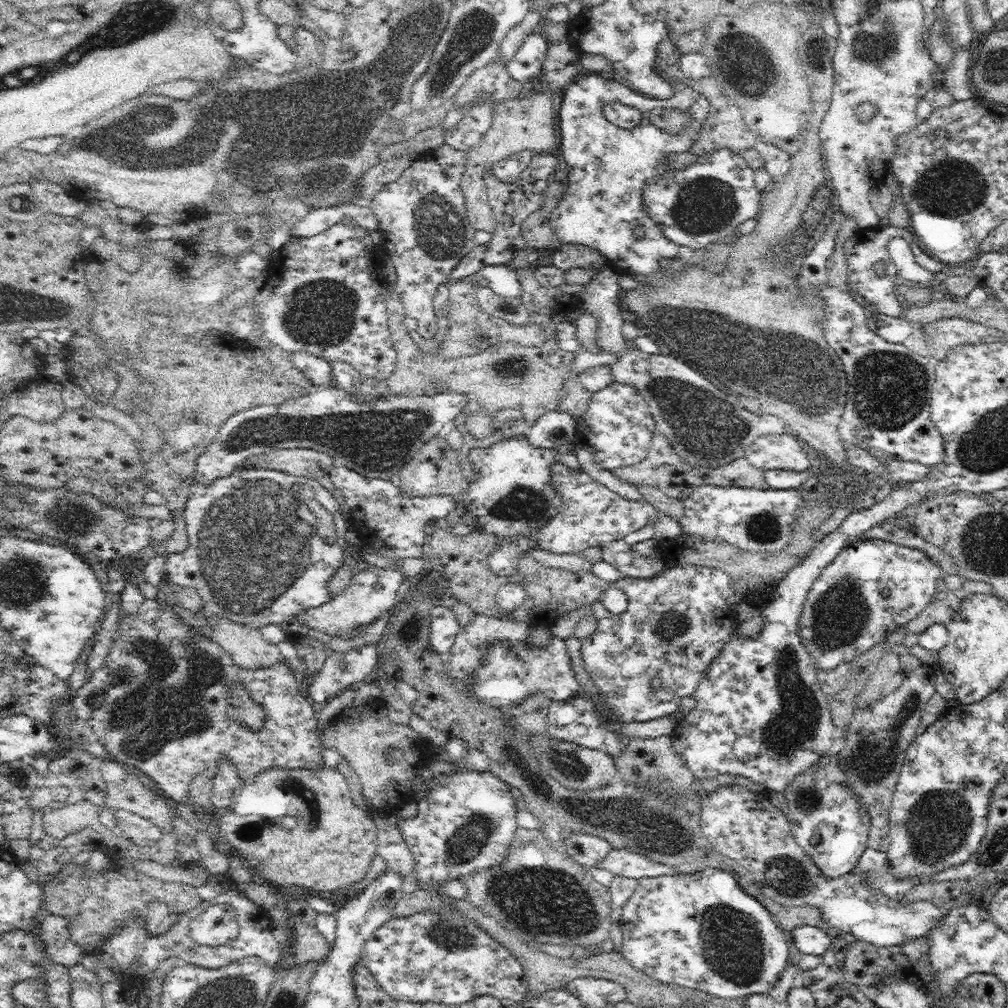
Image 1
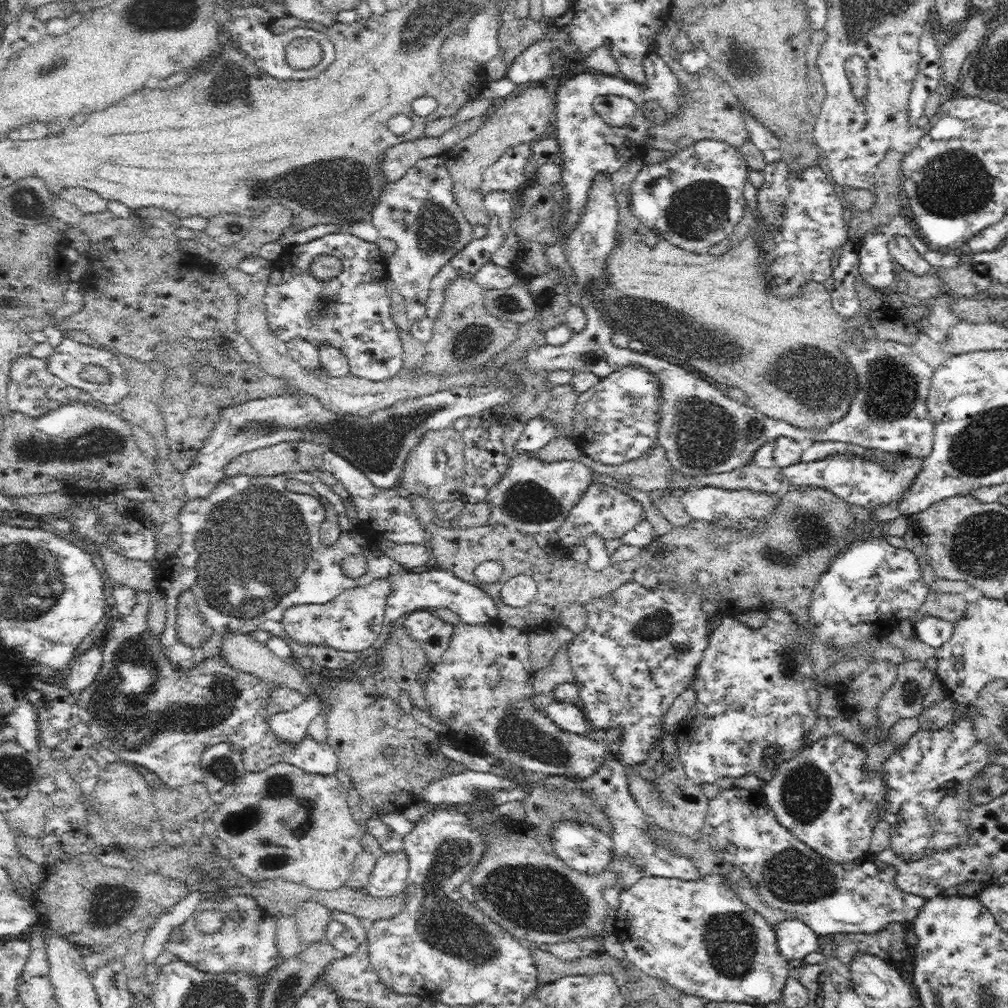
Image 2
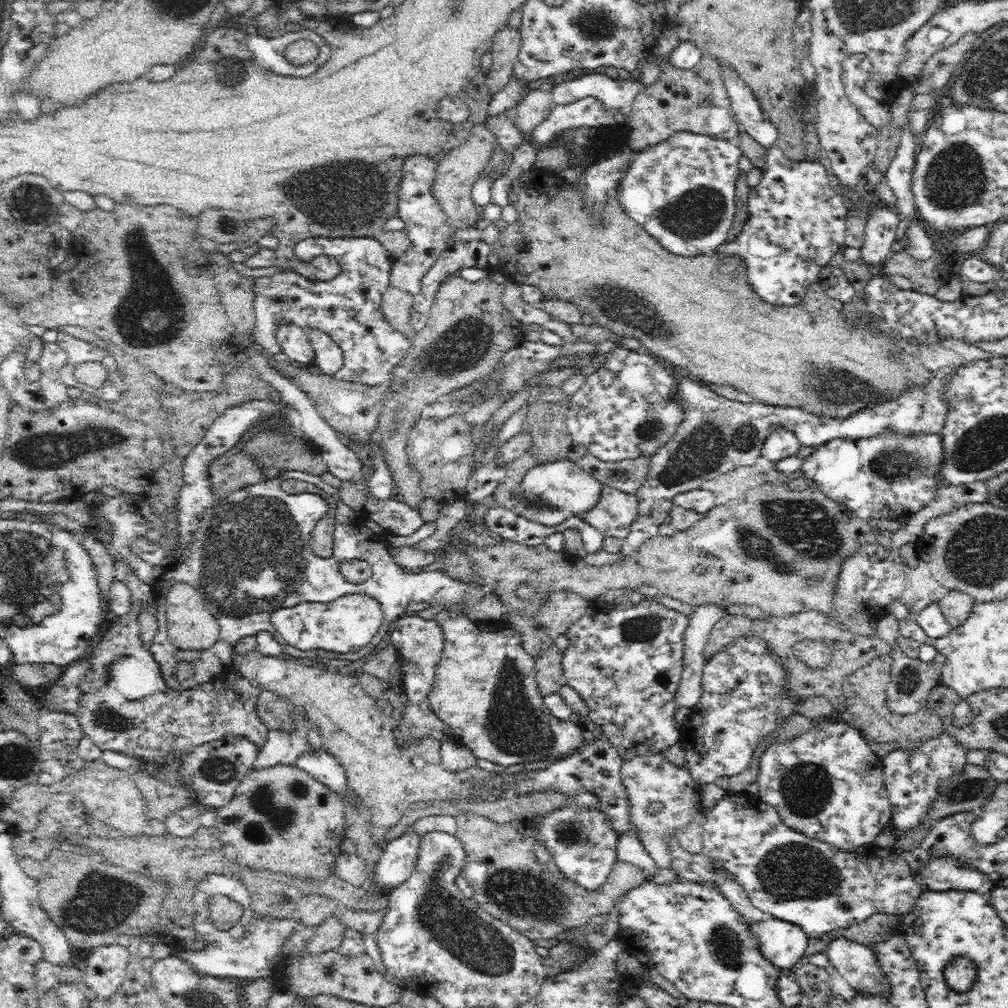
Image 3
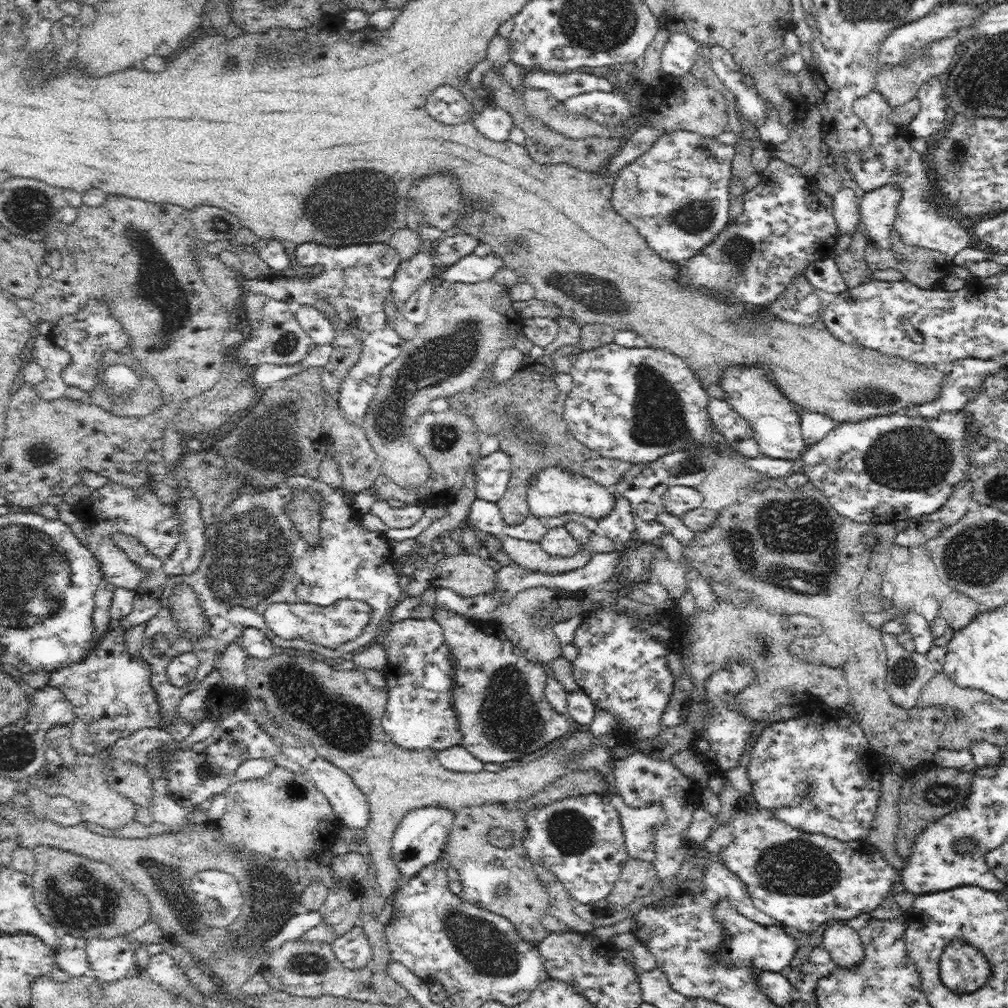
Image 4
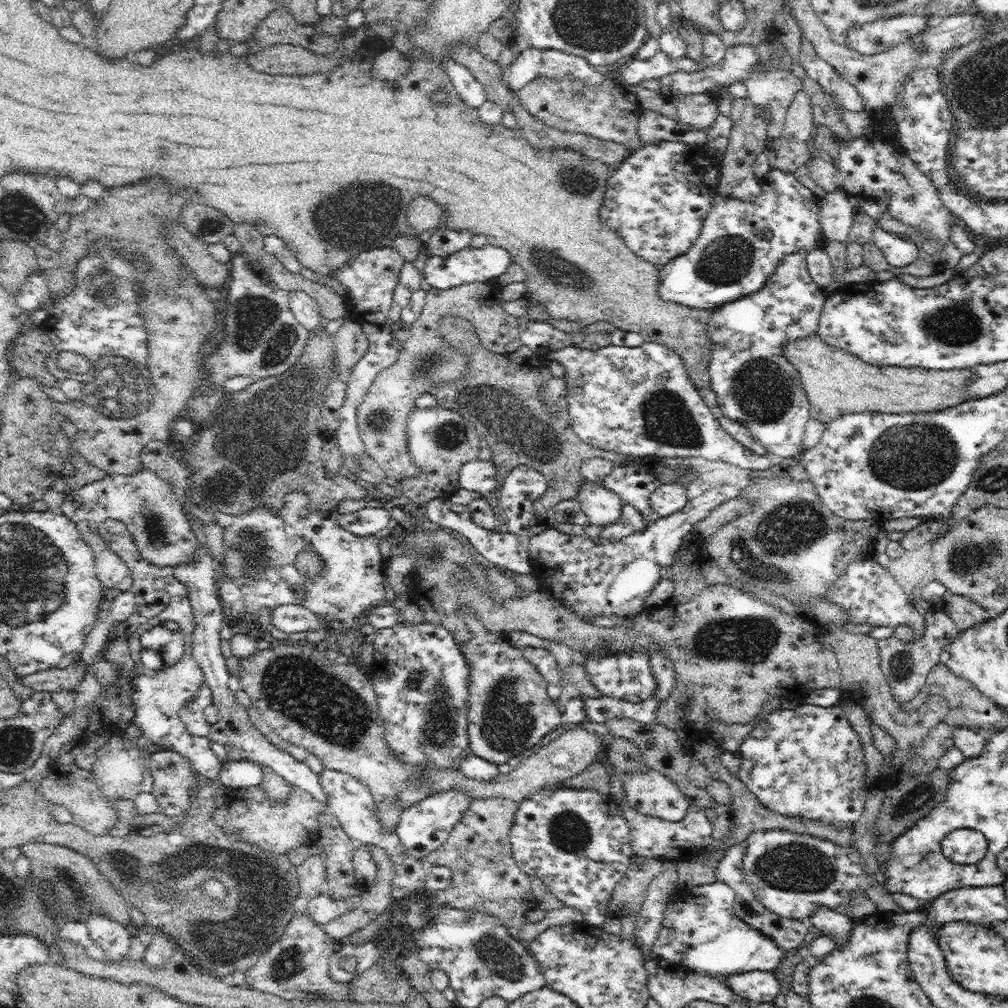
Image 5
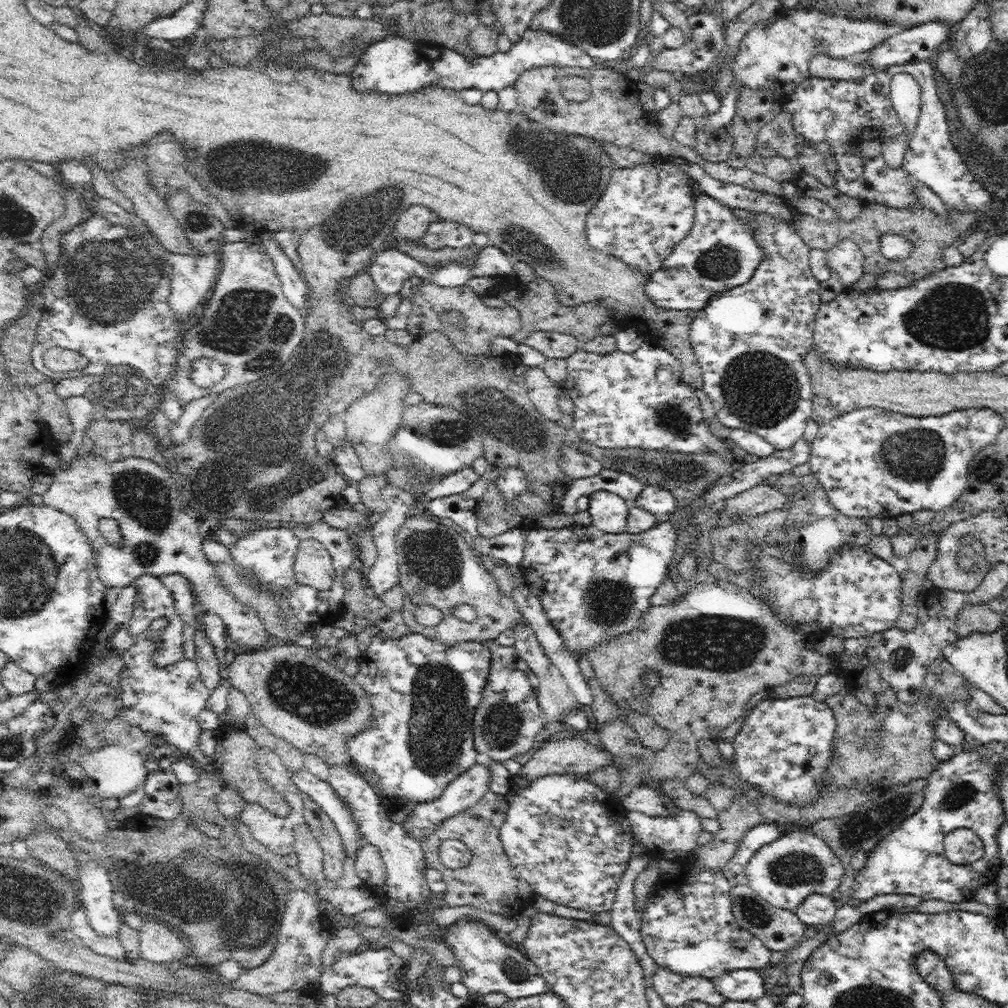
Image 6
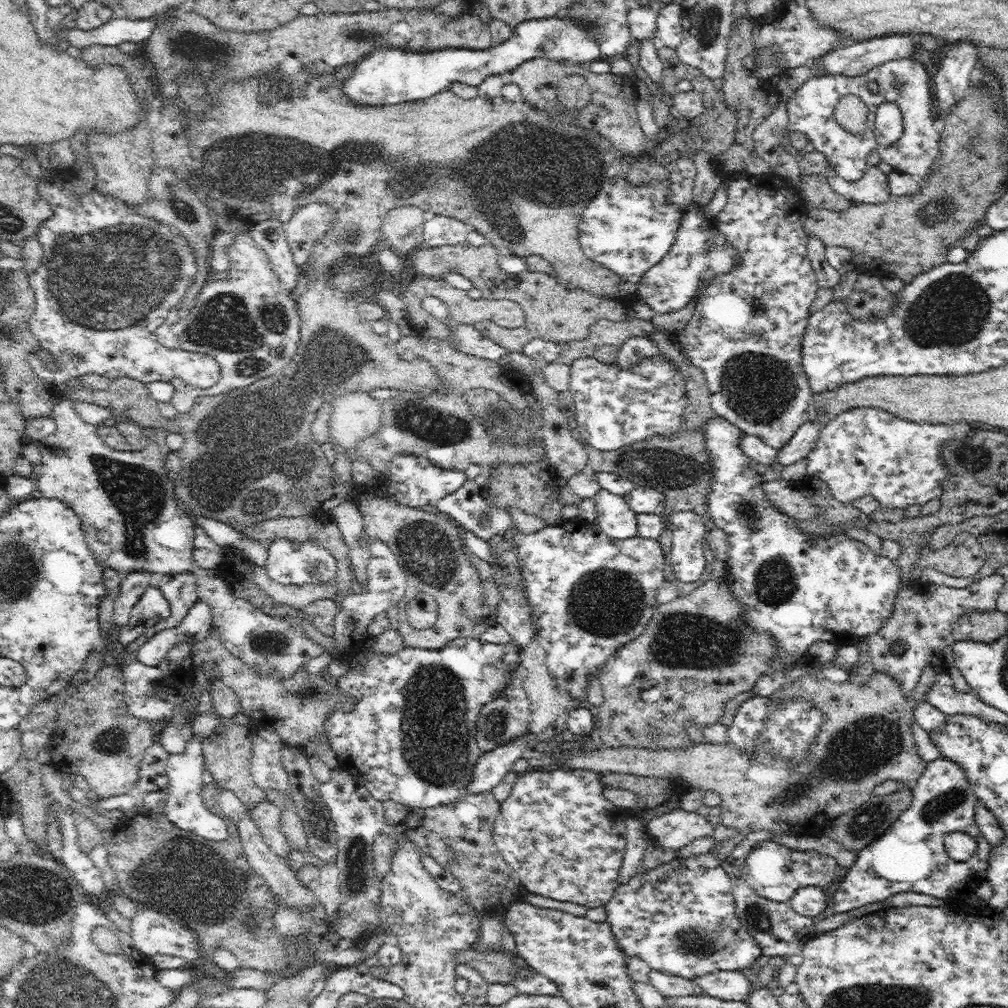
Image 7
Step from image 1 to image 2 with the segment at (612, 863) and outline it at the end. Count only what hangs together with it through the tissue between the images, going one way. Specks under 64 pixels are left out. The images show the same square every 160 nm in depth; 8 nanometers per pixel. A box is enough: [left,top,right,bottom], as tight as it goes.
[542,753,700,880]

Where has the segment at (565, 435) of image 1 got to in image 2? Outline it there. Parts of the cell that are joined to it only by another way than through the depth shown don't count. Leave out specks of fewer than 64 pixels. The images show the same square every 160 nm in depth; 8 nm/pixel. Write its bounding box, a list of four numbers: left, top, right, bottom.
[515,417,557,454]

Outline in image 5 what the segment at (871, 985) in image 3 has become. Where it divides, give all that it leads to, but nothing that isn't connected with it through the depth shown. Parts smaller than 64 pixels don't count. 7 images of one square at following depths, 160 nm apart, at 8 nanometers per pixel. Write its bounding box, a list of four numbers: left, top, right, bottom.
[807,908,854,944]

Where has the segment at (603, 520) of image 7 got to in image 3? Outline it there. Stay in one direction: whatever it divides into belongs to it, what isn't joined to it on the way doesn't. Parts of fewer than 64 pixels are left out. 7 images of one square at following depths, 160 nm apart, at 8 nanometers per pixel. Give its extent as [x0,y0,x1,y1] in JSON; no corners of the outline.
[510,460,603,525]

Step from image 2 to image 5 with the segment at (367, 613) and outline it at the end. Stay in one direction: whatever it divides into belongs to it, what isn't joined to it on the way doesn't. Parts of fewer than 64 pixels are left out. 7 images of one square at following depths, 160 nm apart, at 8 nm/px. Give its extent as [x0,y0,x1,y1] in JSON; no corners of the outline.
[272,605,322,634]

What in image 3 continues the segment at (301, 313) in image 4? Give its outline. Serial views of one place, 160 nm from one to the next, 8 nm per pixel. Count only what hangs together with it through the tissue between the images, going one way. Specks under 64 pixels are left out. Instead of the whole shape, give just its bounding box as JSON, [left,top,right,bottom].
[306,327,343,376]

